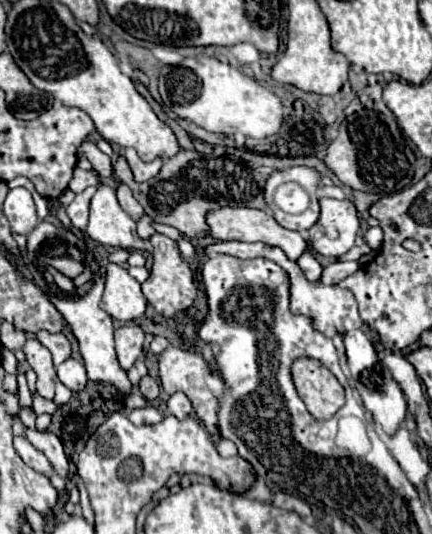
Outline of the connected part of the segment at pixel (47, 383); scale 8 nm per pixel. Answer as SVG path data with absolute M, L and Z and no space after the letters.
M28 339L26 345L22 347L26 361L38 375L36 381L36 391L44 399L54 399L54 385L56 385L56 369L52 365L52 355L50 351L38 341L38 339Z

